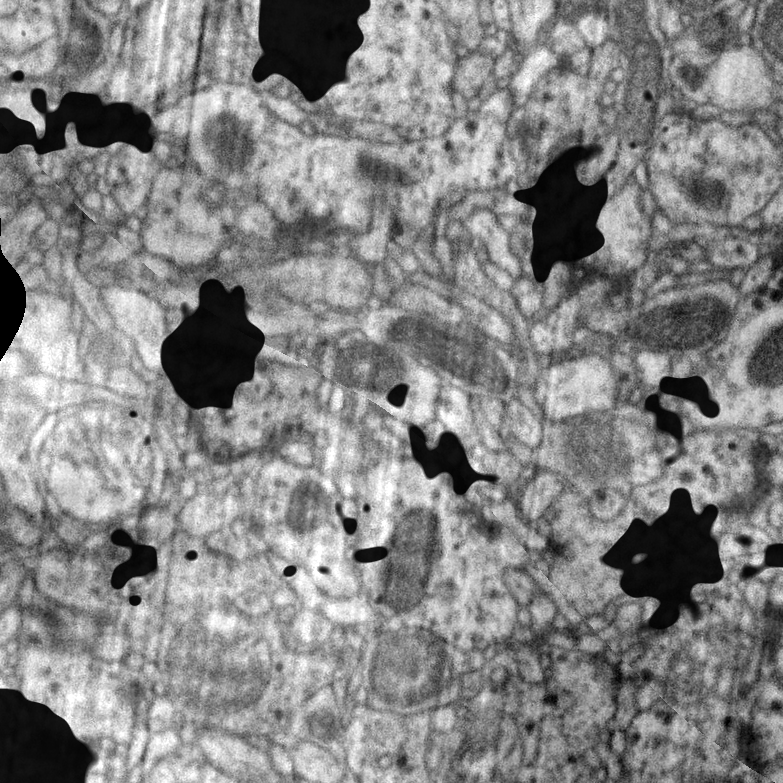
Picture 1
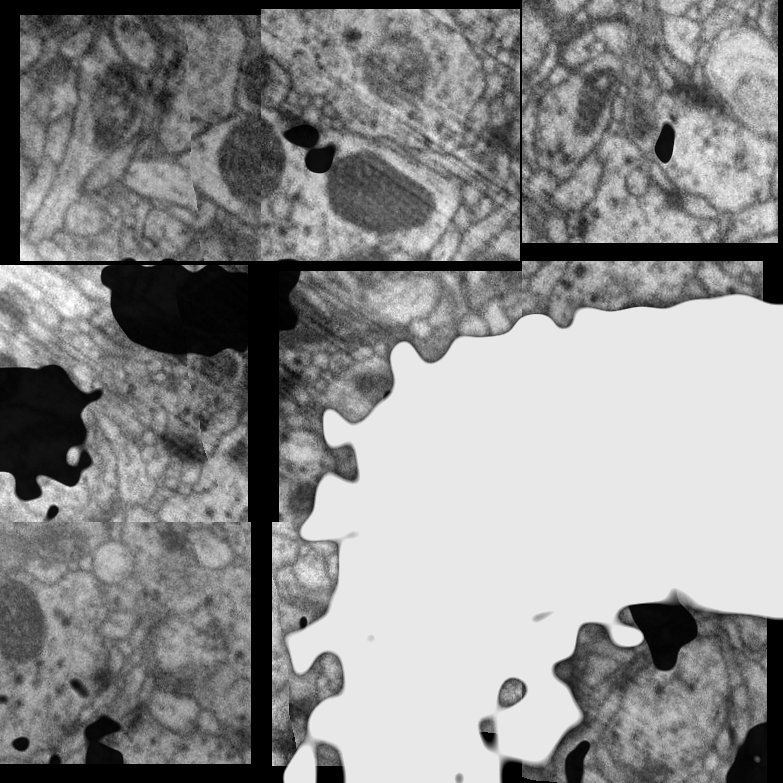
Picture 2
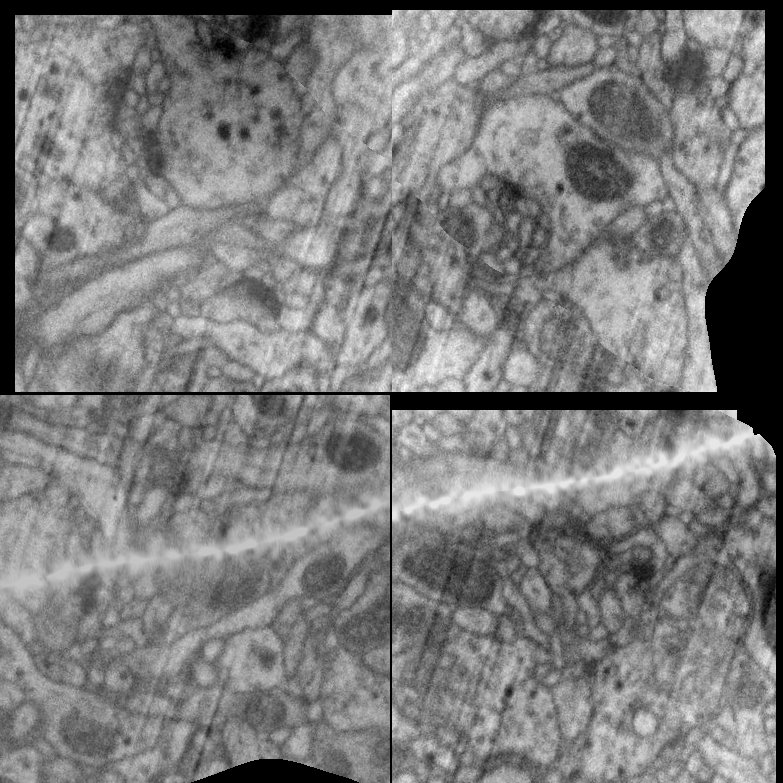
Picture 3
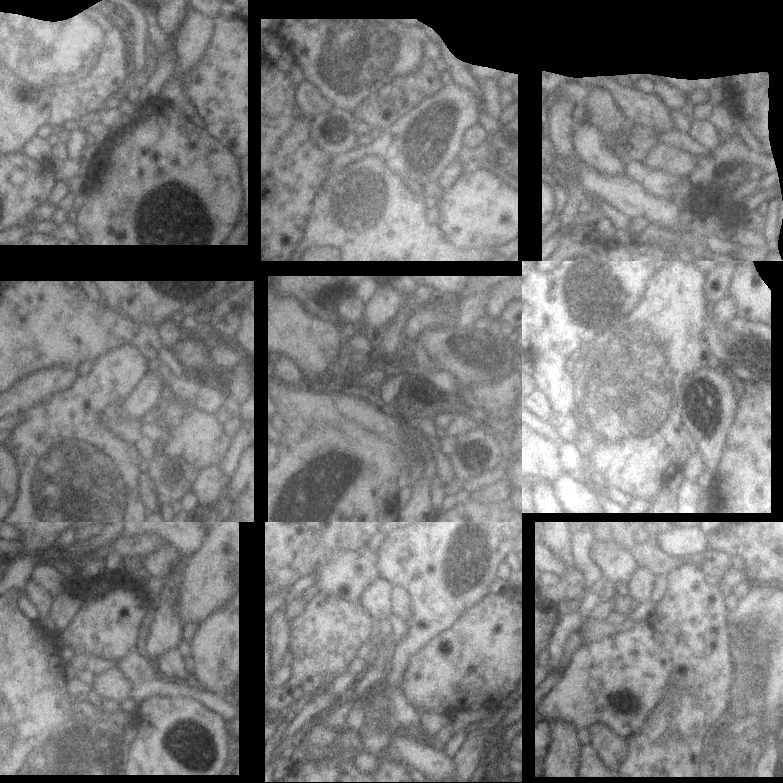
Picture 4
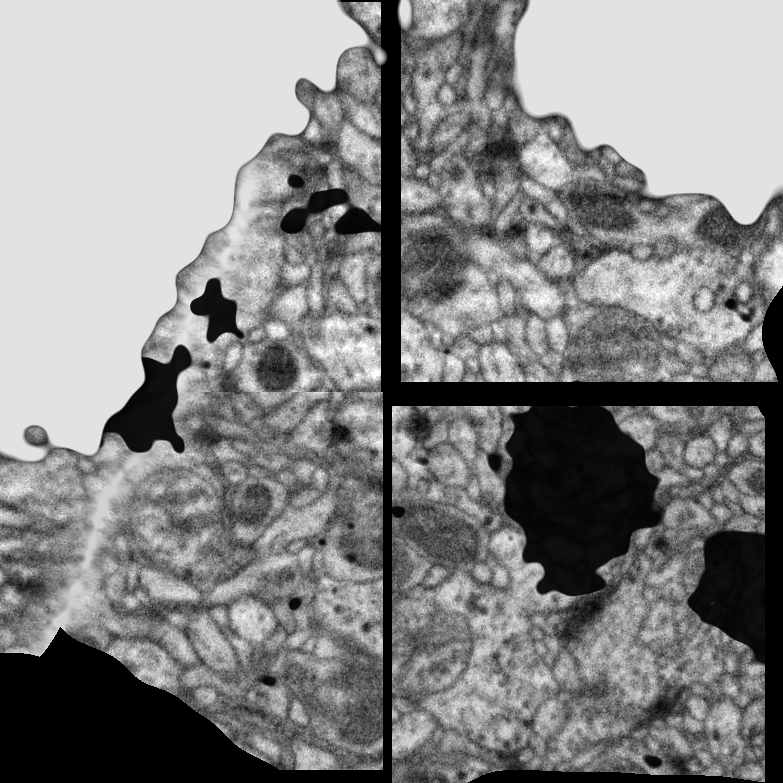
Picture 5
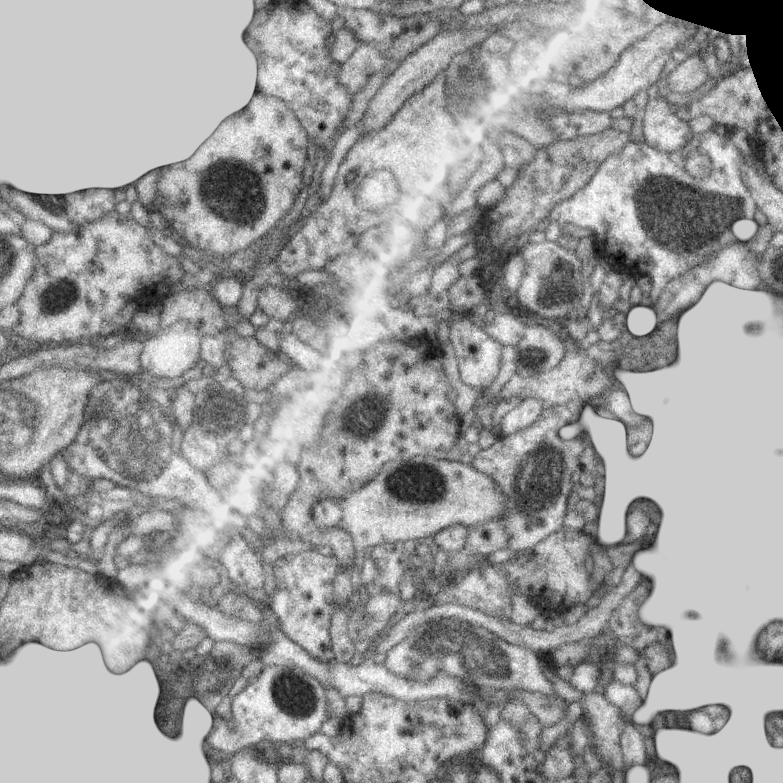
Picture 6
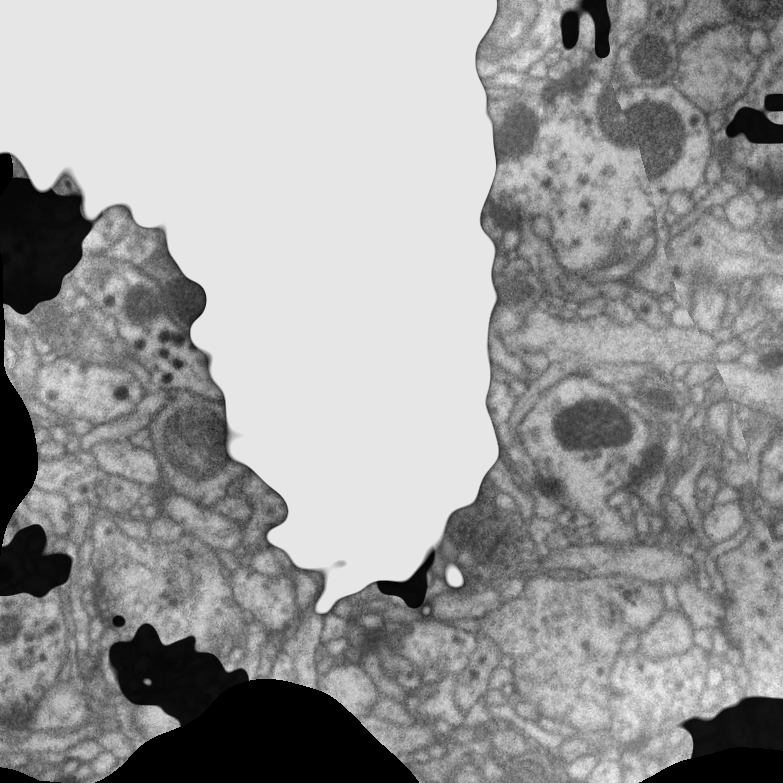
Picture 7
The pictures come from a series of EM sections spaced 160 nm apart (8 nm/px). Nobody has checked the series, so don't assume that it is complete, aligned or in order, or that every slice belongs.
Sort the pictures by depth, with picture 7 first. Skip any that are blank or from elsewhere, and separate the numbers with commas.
7, 2, 1, 5, 3, 6, 4

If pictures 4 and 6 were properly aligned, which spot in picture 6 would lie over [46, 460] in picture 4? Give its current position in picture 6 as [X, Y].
[107, 391]

